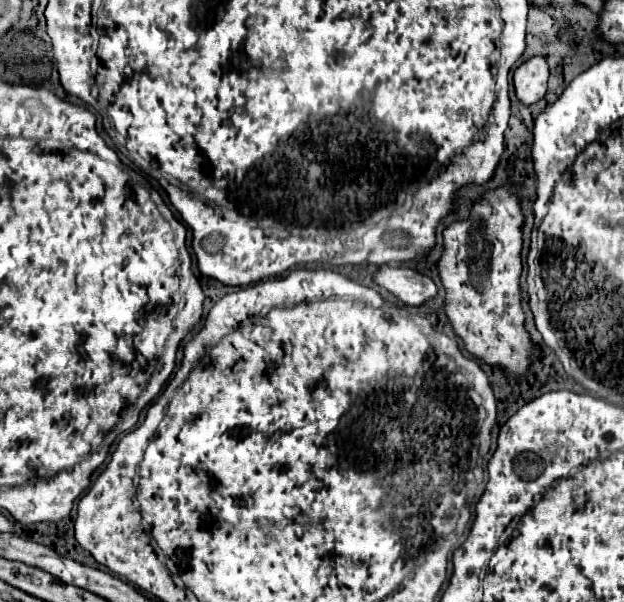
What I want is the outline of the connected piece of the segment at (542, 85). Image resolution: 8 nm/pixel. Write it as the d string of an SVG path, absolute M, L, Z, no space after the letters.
M533 56L527 62L519 64L513 76L517 98L527 106L539 102L547 92L547 78L549 66L543 56Z

